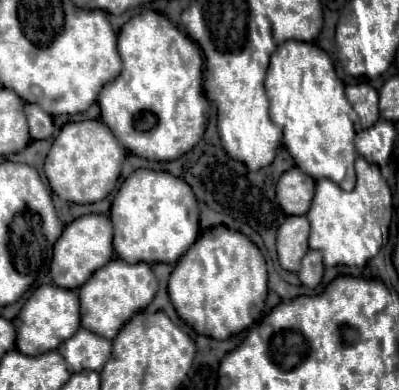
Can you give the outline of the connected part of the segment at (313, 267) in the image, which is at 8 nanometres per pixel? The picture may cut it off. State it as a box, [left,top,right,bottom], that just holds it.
[300,250,324,288]

